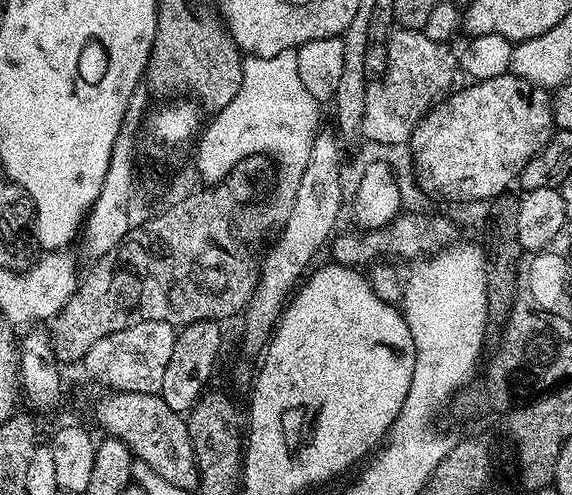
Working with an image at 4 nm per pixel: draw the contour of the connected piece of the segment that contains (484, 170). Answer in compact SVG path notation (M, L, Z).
M510 73L501 77L493 77L492 79L471 81L466 85L468 87L463 87L460 91L458 89L452 90L450 94L440 99L417 125L417 134L415 135L417 174L419 174L419 179L423 179L423 188L431 191L431 195L451 195L451 199L484 199L485 201L494 201L506 192L503 190L510 183L514 184L518 180L521 169L525 169L525 165L529 165L531 158L550 141L553 132L556 130L552 115L552 100L544 88L534 87L529 81L525 81L521 77Z

